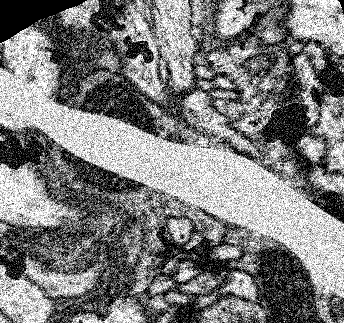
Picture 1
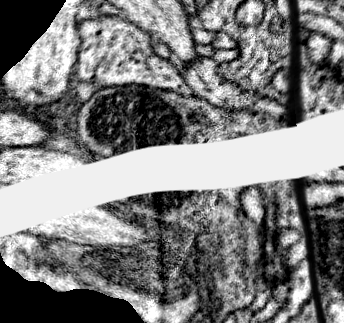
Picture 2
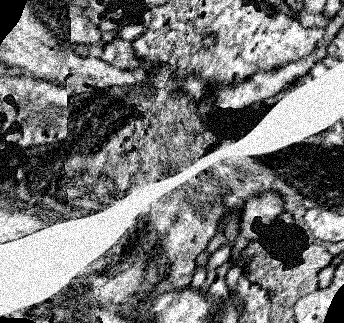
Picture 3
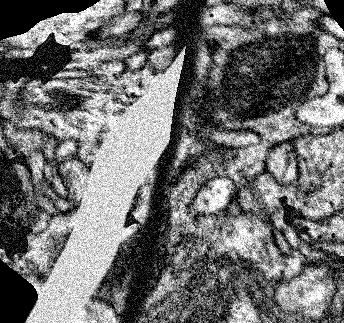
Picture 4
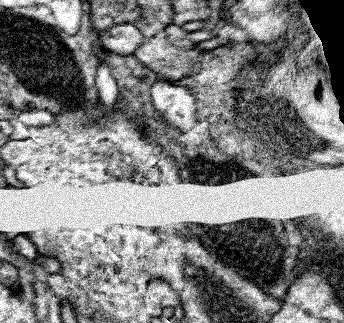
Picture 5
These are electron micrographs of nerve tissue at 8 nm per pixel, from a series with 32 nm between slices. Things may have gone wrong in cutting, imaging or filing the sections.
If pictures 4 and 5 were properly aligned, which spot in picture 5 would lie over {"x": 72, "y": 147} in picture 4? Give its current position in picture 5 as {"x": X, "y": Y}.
{"x": 155, "y": 321}

